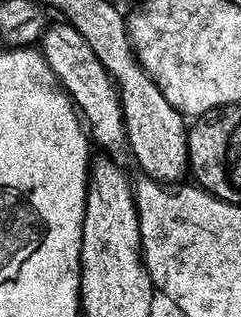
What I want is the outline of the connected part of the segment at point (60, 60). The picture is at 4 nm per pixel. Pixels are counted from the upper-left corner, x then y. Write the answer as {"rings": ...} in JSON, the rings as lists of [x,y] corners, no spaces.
{"rings":[[[52,21],[47,24],[38,40],[39,50],[47,61],[49,69],[56,76],[59,86],[63,88],[82,116],[91,138],[95,142],[97,139],[102,146],[109,147],[112,151],[118,150],[119,147],[123,148],[126,143],[124,118],[120,108],[120,92],[112,82],[112,76],[108,74],[102,61],[98,61],[94,49],[86,45],[86,37],[82,37],[82,33],[78,33],[78,29],[74,29],[66,21],[59,22]]]}

